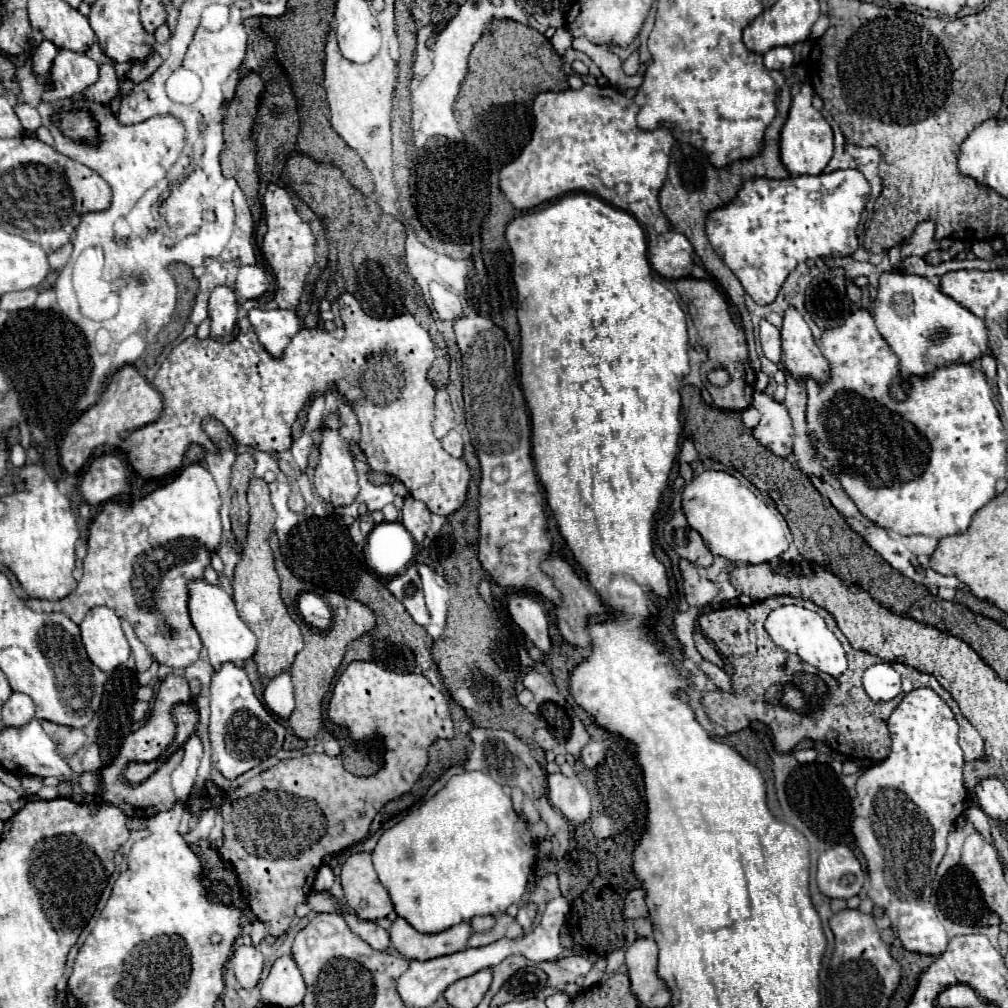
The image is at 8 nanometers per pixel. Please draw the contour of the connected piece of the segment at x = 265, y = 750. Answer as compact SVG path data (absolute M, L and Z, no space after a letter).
M226 663L214 673L210 685L210 749L214 767L226 777L236 779L248 769L260 765L264 759L276 755L284 743L284 727L272 717L264 703L256 697L254 687L244 669Z

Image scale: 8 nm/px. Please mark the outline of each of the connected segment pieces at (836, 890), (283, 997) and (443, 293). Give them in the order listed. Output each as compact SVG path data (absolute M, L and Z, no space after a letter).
M836 845L820 855L816 881L826 897L850 899L860 893L864 871L856 855L846 845Z
M282 955L276 959L266 981L260 987L260 993L264 1003L280 1007L296 1007L302 1003L306 995L306 983L296 961L290 955Z
M430 283L430 297L432 297L432 303L434 303L434 309L438 313L440 319L458 319L462 315L462 305L460 305L460 299L456 293L452 293L450 289L446 289L444 285L440 283Z

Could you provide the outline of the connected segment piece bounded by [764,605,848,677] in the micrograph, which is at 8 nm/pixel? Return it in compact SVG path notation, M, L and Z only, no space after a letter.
M786 605L786 607L778 607L774 609L766 623L764 623L764 629L766 633L772 637L772 641L786 649L788 653L796 653L802 661L814 665L816 669L832 675L832 677L840 677L846 667L848 667L848 661L846 661L846 653L840 645L840 641L836 639L836 635L826 627L824 619L814 613L814 611L808 611L808 617L800 611L802 607L796 607L796 605Z

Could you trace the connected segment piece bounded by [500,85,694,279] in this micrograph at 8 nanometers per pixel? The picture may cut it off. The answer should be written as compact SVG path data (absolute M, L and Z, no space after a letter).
M584 85L574 91L546 91L534 99L534 131L530 143L522 149L520 157L502 167L500 171L500 187L516 207L516 211L530 211L546 201L552 201L566 193L592 193L602 201L632 213L648 233L648 259L650 265L666 279L682 279L692 271L692 245L690 241L676 233L668 219L664 217L658 205L658 193L666 179L666 169L670 163L670 151L674 147L674 137L668 129L656 131L640 131L636 127L638 105L632 99L626 99L620 91L612 87Z

